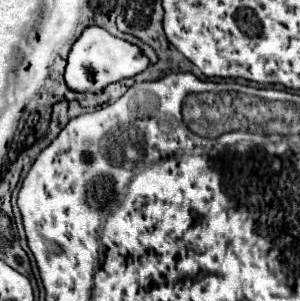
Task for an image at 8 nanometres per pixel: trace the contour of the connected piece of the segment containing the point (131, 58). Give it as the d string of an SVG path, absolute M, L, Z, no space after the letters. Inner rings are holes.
M88 26L78 36L78 40L72 44L64 76L66 76L68 88L100 94L102 88L108 86L110 82L132 78L132 76L140 74L142 70L146 70L148 64L150 64L150 60L140 52L140 48L136 44L116 38L100 26Z

